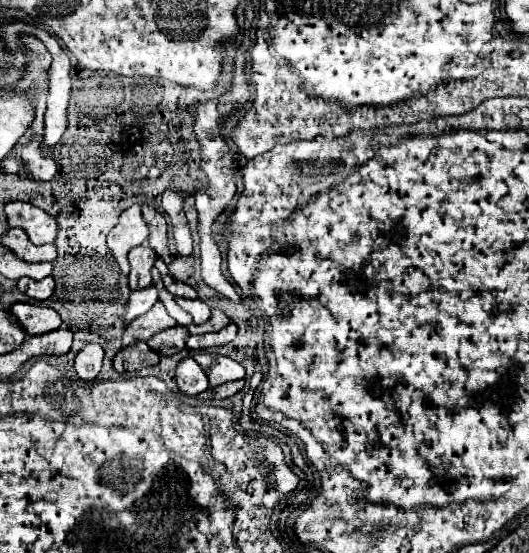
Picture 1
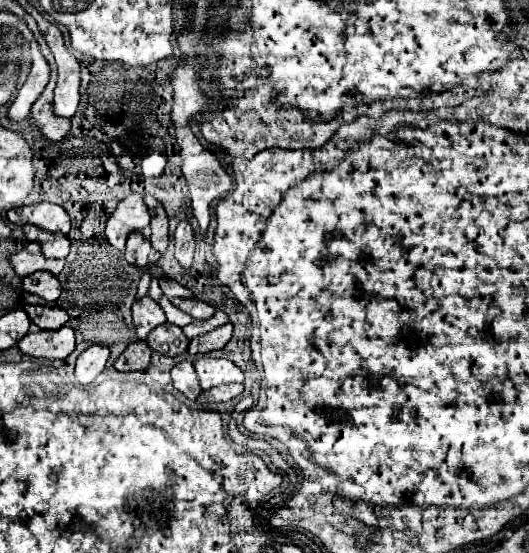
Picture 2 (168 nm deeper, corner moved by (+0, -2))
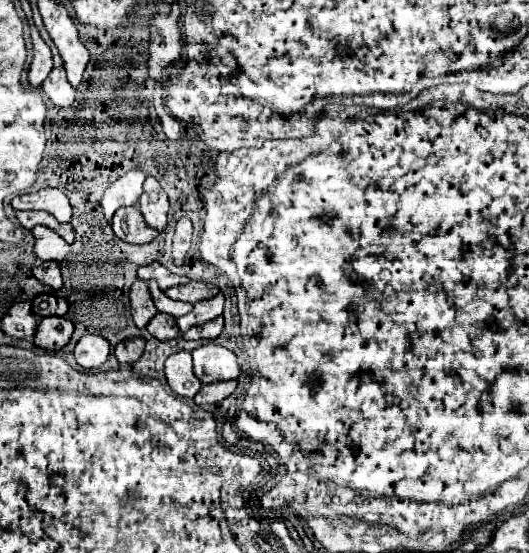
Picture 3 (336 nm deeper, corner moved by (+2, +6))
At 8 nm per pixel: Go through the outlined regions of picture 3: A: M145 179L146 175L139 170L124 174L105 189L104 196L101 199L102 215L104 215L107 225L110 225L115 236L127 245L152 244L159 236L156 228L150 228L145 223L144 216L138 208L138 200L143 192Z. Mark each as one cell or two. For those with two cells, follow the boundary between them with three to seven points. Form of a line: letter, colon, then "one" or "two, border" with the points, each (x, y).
A: two, border (137, 205), (123, 206), (112, 218), (112, 225)

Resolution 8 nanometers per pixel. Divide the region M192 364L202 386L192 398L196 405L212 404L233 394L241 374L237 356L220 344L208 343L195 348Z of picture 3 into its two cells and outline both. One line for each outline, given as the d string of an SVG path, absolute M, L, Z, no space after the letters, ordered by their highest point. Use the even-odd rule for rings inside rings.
M204 344L190 354L195 376L202 384L237 380L241 374L237 356L220 344Z
M236 380L215 382L214 384L202 384L199 392L192 398L191 402L196 405L212 404L222 401L233 394L238 382Z

